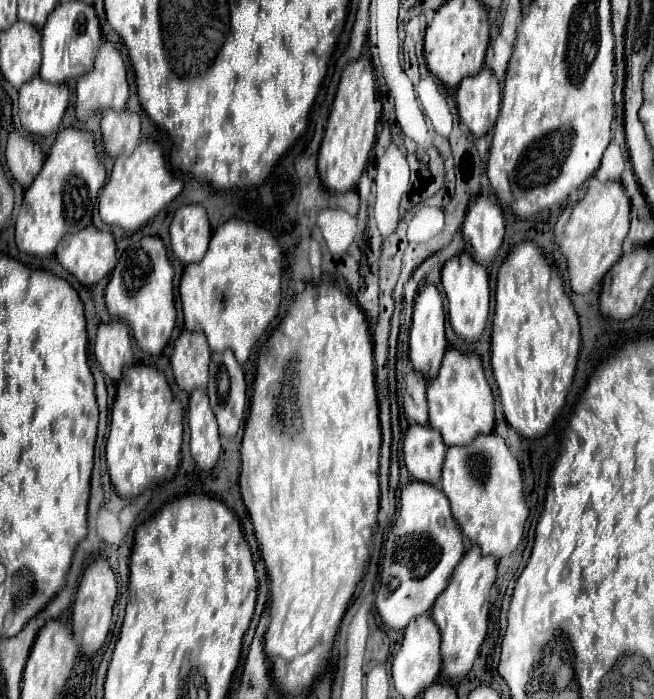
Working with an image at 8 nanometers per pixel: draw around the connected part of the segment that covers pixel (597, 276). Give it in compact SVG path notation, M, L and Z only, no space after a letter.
M596 176L588 180L582 198L574 204L564 228L562 224L554 230L554 240L568 260L568 272L572 280L572 290L578 294L590 292L612 264L622 256L622 244L628 234L630 222L630 198L620 182L600 182Z

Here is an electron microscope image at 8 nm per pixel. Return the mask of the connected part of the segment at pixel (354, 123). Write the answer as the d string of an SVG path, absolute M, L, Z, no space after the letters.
M362 54L358 60L346 64L340 76L340 84L330 108L326 130L322 136L318 152L318 174L324 188L338 194L356 188L362 172L366 170L370 150L376 142L376 124L380 120L382 108L376 92L376 74L370 58Z

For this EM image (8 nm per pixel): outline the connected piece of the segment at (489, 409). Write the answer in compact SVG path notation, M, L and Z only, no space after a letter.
M448 348L438 374L426 382L426 400L428 422L442 434L448 446L468 444L476 434L488 434L494 428L494 398L484 376L482 358L476 352L464 354Z

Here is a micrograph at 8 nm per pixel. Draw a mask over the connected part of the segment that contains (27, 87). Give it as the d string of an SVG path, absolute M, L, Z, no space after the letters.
M34 76L20 88L20 122L30 134L56 132L68 106L68 84L50 84Z

